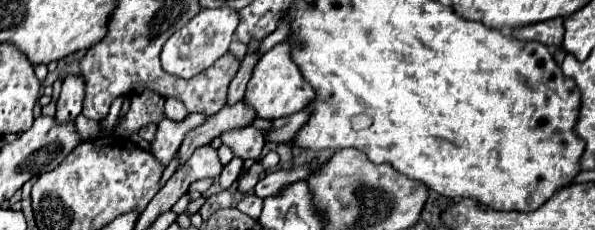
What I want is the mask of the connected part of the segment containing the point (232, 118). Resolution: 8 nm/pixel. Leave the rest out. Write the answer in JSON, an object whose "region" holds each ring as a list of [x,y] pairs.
{"region":[[[242,101],[232,105],[232,107],[224,107],[220,109],[216,115],[208,117],[208,121],[204,125],[200,125],[200,129],[194,129],[192,133],[188,133],[188,137],[184,139],[184,143],[178,149],[178,167],[190,159],[190,155],[202,147],[208,145],[214,137],[218,137],[224,131],[236,129],[236,127],[246,127],[252,123],[252,119],[256,117],[256,113],[252,113],[252,109],[248,109]]]}

